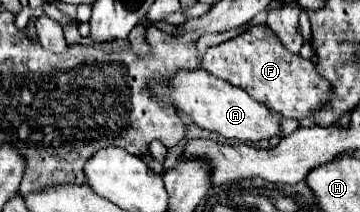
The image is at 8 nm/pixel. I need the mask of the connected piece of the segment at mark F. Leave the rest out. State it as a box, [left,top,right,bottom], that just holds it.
[200,25,330,119]

